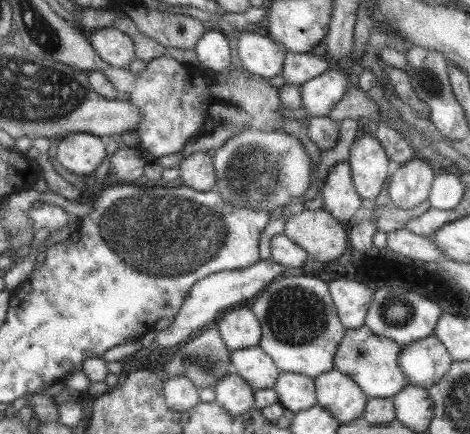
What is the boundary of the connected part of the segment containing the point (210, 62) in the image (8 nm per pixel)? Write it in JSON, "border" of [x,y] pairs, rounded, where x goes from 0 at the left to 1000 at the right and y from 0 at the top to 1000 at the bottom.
{"border":[[[438,65],[413,108],[419,141],[453,166],[479,166],[489,154],[487,99],[470,67]]]}

